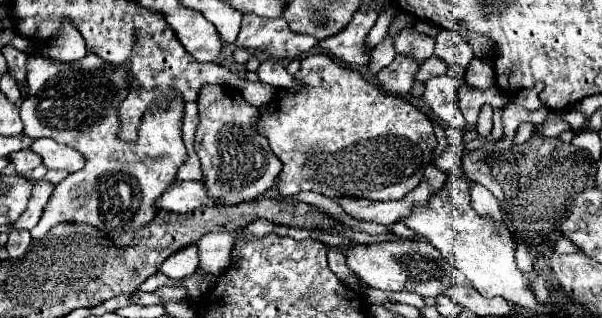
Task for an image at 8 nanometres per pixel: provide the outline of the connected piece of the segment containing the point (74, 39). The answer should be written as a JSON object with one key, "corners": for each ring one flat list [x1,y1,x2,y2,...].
{"corners":[[68,22,62,28,64,30,60,30,60,38,54,44,48,44,44,48,36,48,36,54,50,56,50,60,64,60,64,62,82,60,88,54,84,38]]}

